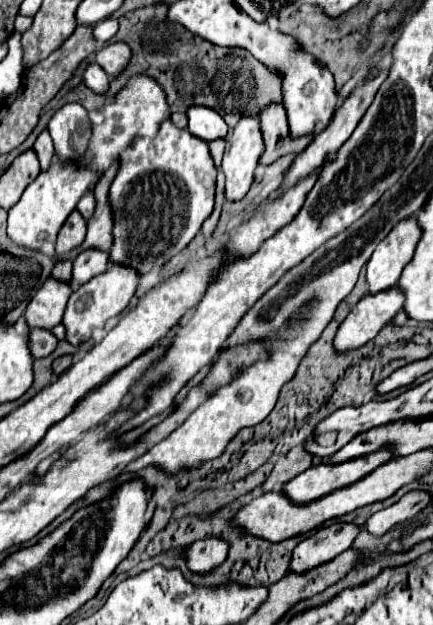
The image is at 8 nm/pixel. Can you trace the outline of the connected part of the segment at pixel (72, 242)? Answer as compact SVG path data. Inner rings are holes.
M72 211L70 217L66 219L66 223L62 225L60 233L58 233L56 255L62 255L62 253L76 249L78 245L82 245L84 237L86 237L86 221L80 217L78 211Z

